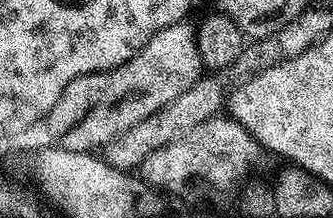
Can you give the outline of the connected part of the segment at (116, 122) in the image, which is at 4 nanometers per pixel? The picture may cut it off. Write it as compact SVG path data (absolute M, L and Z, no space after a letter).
M189 22L172 24L147 42L139 54L135 54L123 66L112 68L106 72L96 72L83 78L75 78L63 94L59 94L59 102L51 106L51 110L46 114L50 120L48 123L52 132L51 145L71 150L72 152L93 152L94 150L104 149L105 145L112 142L117 135L123 134L128 127L143 121L149 114L155 114L161 107L167 106L169 102L177 98L184 91L195 87L197 80L203 76L199 50L197 49L197 30Z

